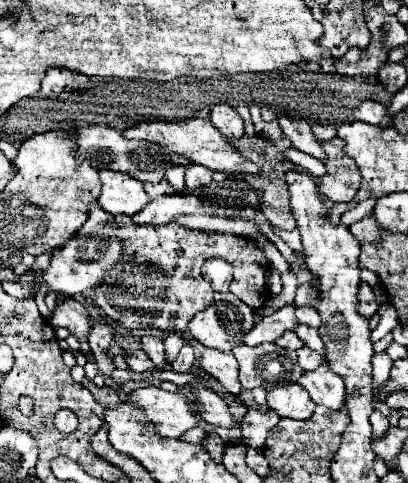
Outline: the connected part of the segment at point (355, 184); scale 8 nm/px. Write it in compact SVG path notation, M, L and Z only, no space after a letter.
M333 137L331 141L320 143L323 150L327 151L327 175L319 179L319 191L331 201L353 201L361 185L361 175L355 167L355 161L343 151L343 139Z

